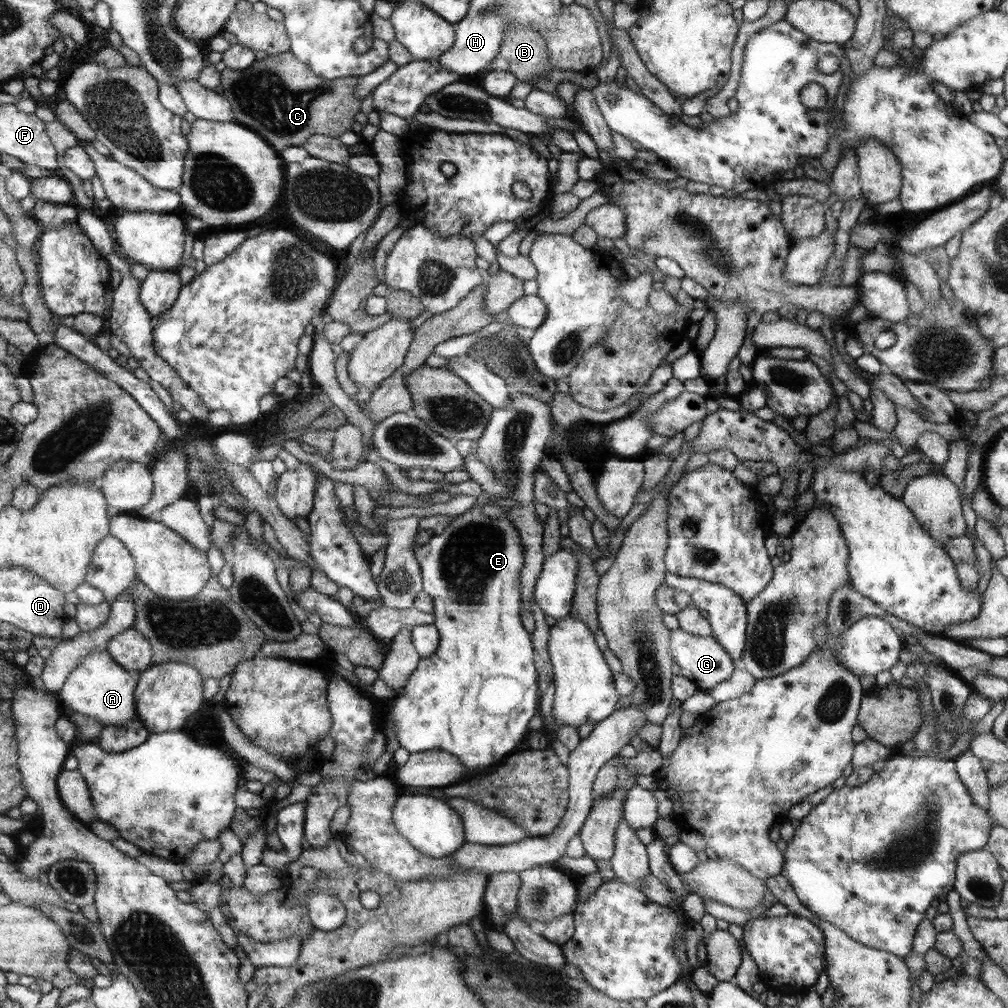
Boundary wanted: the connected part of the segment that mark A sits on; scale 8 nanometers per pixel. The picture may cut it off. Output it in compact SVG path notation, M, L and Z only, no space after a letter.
M107 650L89 652L79 665L72 670L64 687L56 695L62 702L63 710L75 710L84 716L96 719L104 727L112 724L126 724L137 718L135 688L138 677L122 668Z

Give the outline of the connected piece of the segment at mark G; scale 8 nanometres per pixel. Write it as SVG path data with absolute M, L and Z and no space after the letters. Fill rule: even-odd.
M680 628L671 631L669 651L673 662L681 668L680 676L706 691L728 680L736 667L735 660L718 644L717 640L713 639L713 636L694 636Z

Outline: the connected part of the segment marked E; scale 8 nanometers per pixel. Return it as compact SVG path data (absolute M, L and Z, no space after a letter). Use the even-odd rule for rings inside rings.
M488 502L484 505L476 503L470 510L460 516L451 518L446 533L434 536L424 546L413 544L413 551L416 560L421 566L423 591L427 592L434 601L433 615L435 616L434 626L439 632L439 645L432 656L422 658L415 672L410 674L408 683L401 694L393 698L391 708L391 729L397 736L402 748L410 753L426 752L431 750L443 750L455 754L461 763L468 769L470 777L485 773L500 764L508 755L518 752L522 748L522 742L528 733L528 722L534 719L536 714L536 700L538 700L538 684L536 684L536 666L534 666L534 649L528 630L520 620L520 610L523 607L523 584L521 583L521 571L525 566L525 546L520 544L520 536L511 520L503 513L503 507Z

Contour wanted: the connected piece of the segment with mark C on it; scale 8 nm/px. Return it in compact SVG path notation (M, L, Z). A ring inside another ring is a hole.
M290 51L256 60L244 70L226 68L221 72L222 95L230 101L237 122L255 130L280 150L302 147L313 134L339 137L352 130L362 106L355 93L357 80L359 77L351 76L332 80L322 78Z

